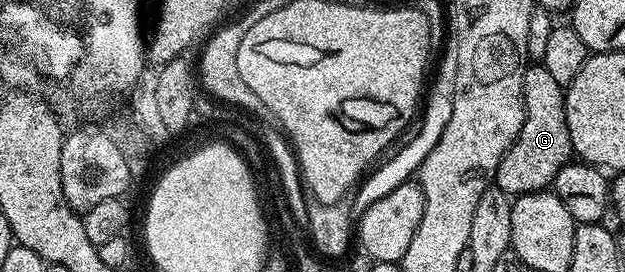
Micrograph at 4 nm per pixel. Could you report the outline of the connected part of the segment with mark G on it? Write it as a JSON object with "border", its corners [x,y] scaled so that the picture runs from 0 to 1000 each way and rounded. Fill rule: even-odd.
{"border":[[[864,232],[864,268],[858,268],[858,327],[851,327],[851,342],[858,342],[858,386],[838,386],[838,504],[826,500],[832,533],[838,533],[838,651],[826,651],[826,724],[832,721],[832,665],[845,680],[846,710],[878,691],[899,607],[917,574],[910,471],[906,467],[902,320],[888,301],[880,261],[870,268],[870,250]]]}

